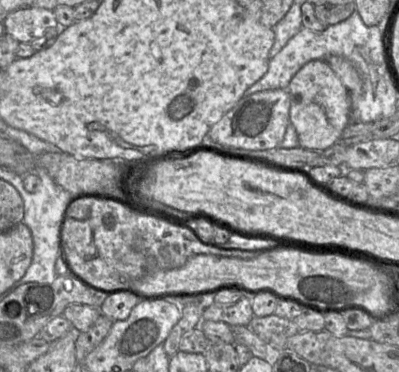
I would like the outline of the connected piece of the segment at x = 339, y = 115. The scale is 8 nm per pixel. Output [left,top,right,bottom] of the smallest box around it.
[287,60,351,152]

